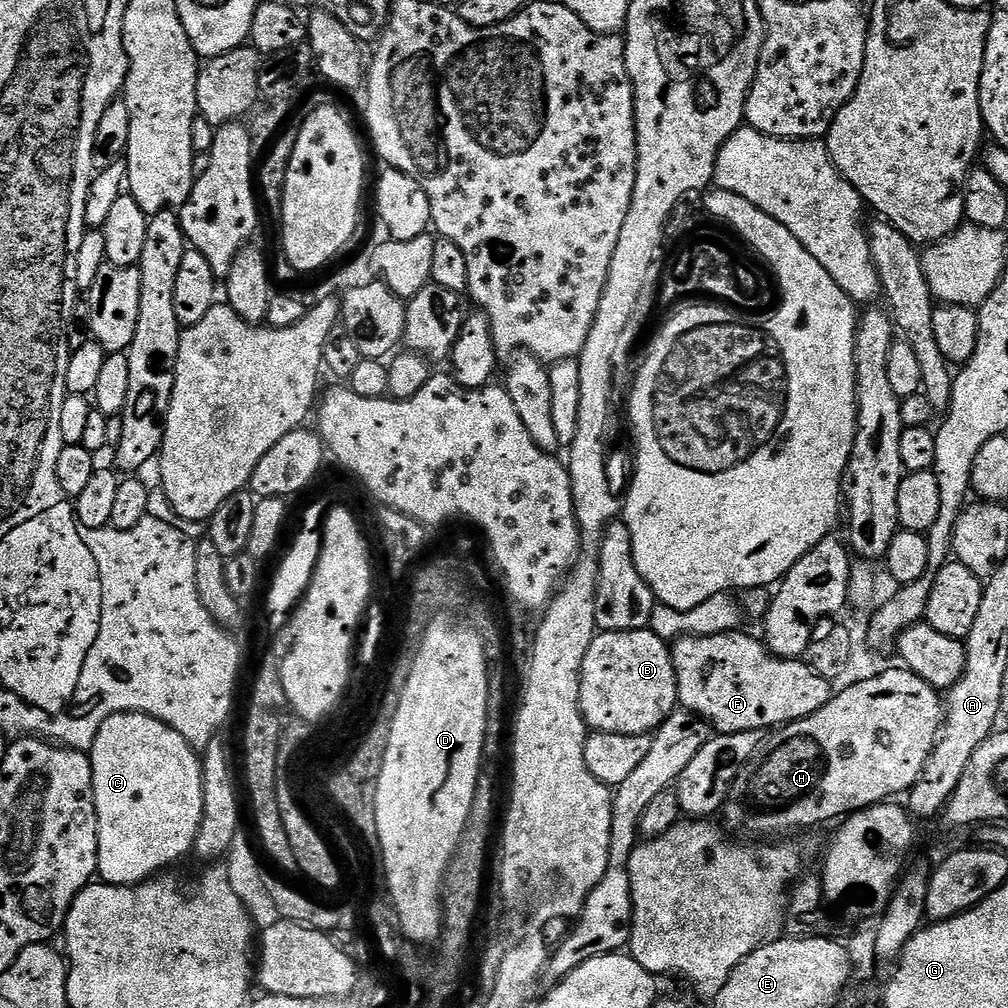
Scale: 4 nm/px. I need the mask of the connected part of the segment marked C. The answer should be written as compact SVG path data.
M119 712L97 730L96 737L90 749L90 759L92 762L92 789L94 790L94 802L96 803L96 817L98 818L98 862L96 871L99 879L106 884L142 884L145 880L150 880L154 876L161 875L171 864L176 864L184 855L191 853L196 847L196 835L202 822L202 806L204 805L204 770L201 757L197 749L191 748L170 726L166 726L158 718L150 718L141 712Z

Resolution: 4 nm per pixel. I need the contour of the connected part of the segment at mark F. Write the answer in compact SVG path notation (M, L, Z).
M744 630L717 636L681 636L671 645L676 671L676 698L681 709L693 712L712 725L717 733L775 730L814 714L834 695L833 685L819 676L803 659L784 660L773 656L763 639L747 636Z

